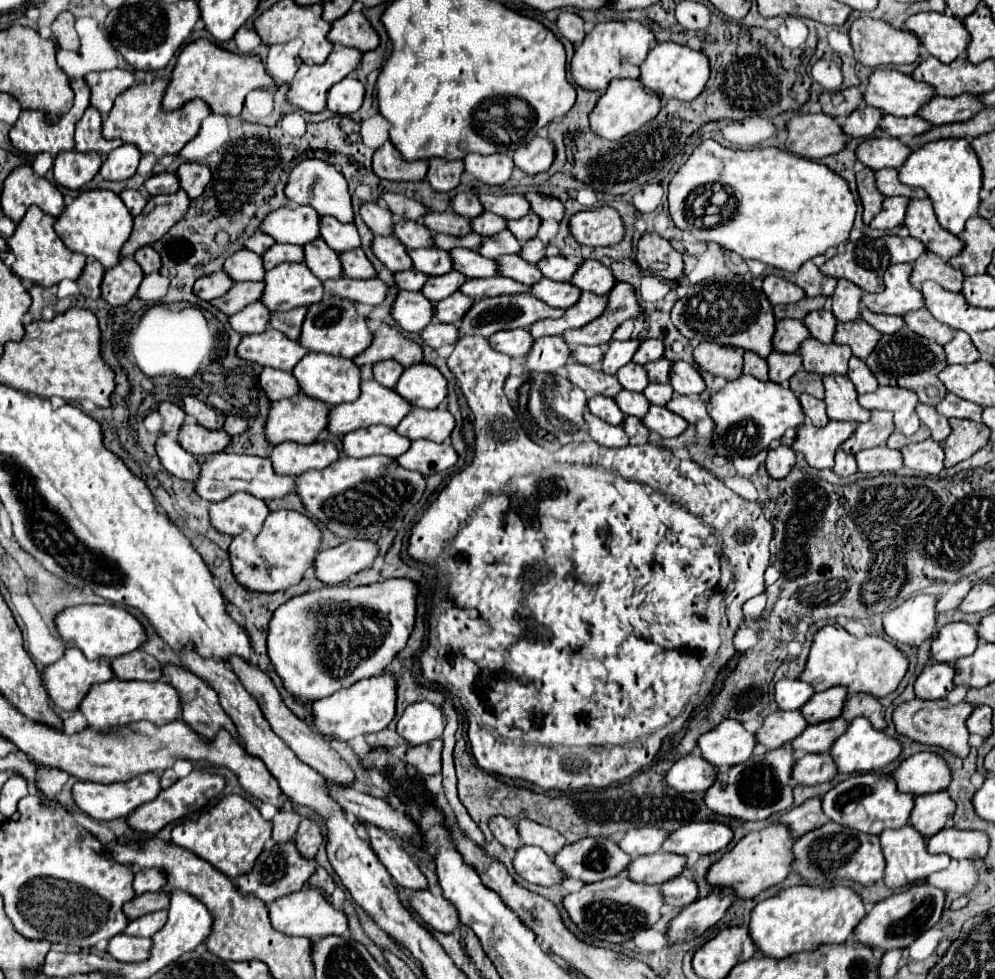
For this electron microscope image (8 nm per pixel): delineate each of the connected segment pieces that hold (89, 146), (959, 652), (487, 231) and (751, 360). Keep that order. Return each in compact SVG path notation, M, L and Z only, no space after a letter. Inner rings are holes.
M92 106L84 112L84 116L76 122L76 136L74 136L74 150L78 152L98 152L98 154L110 154L114 148L122 144L120 138L104 140L102 138L102 118L100 112Z
M952 622L940 628L938 636L932 638L930 658L934 662L956 662L972 654L978 646L976 628L964 622Z
M484 212L482 216L472 218L472 230L478 232L480 236L488 238L492 234L498 234L500 230L506 230L506 220L504 218L498 218L492 212Z
M744 354L744 374L752 374L758 380L768 380L768 364L758 354Z

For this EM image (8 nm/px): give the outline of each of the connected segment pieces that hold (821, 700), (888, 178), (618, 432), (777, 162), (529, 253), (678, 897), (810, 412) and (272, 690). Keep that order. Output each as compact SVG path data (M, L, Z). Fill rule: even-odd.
M836 686L836 688L824 690L824 692L816 692L800 708L800 712L804 714L808 724L820 724L820 722L838 718L844 702L846 702L846 690L842 686Z
M892 168L878 170L878 172L876 172L876 184L878 184L878 190L880 190L884 196L926 198L924 190L912 188L912 186L904 186L902 182L898 182L898 170L892 170Z
M588 410L584 412L584 418L588 422L588 432L590 432L592 440L596 440L598 444L608 446L608 448L624 448L624 446L628 446L628 436L624 434L622 426L612 426L612 424L604 422L602 418L596 418Z
M704 140L676 172L668 186L670 216L680 230L688 230L702 242L716 242L744 260L754 258L774 268L796 272L804 262L824 254L832 246L848 240L856 218L856 198L848 182L828 166L796 156L776 146L734 150L716 140ZM720 182L732 188L736 214L728 224L700 228L692 218L692 190L704 184Z
M532 238L532 240L528 240L528 242L522 244L520 256L522 256L524 260L536 264L536 262L540 262L540 258L544 258L546 246L548 246L546 242L542 242L542 240L538 240L538 238Z
M684 874L664 882L660 886L662 894L664 894L664 902L670 904L670 906L678 906L678 908L684 908L688 904L692 904L698 896L698 888L696 888L696 882L686 878Z
M800 394L800 404L804 408L804 414L808 416L808 420L814 424L814 426L824 426L830 422L830 418L826 416L826 406L824 406L824 400L816 400L812 398L810 394Z
M228 658L228 664L232 668L232 672L240 678L242 686L248 690L250 696L254 696L254 700L258 702L264 718L268 720L268 724L272 726L272 730L288 744L288 748L302 760L306 762L310 768L314 768L316 772L320 772L328 782L334 782L334 784L342 784L342 786L350 786L354 784L354 774L352 770L348 768L348 764L328 746L328 742L324 738L320 738L320 734L316 734L312 728L308 728L308 724L300 718L296 718L282 702L280 698L280 692L276 690L274 682L270 680L268 674L264 674L256 664L252 662L244 662L244 658Z

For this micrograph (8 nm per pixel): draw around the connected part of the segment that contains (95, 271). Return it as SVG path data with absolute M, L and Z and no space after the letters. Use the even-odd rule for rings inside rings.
M88 262L82 276L78 278L78 288L80 292L90 298L90 300L100 300L102 294L100 294L100 284L102 284L102 278L104 278L104 268L100 266L100 262Z

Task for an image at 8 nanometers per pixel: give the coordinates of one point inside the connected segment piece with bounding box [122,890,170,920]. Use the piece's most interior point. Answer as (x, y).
(153, 901)

